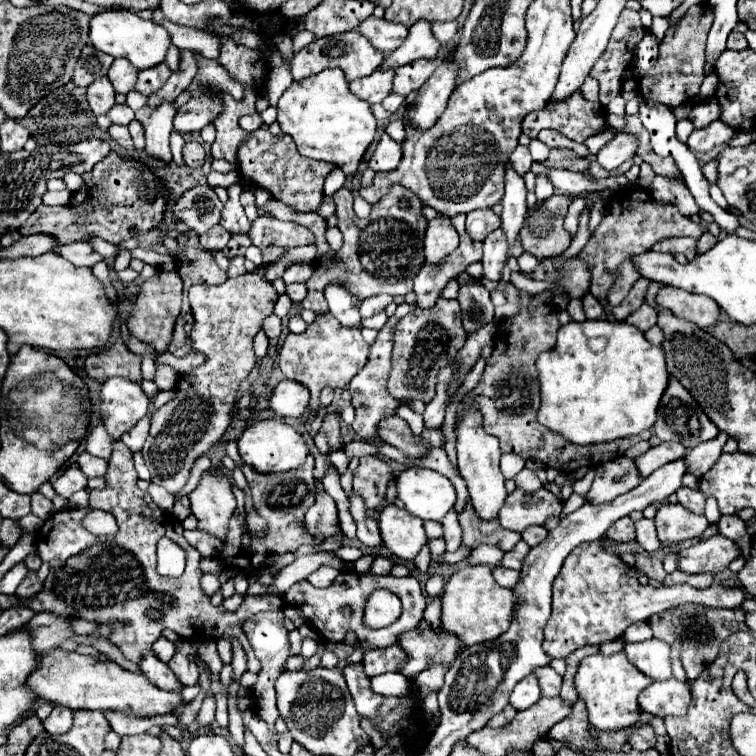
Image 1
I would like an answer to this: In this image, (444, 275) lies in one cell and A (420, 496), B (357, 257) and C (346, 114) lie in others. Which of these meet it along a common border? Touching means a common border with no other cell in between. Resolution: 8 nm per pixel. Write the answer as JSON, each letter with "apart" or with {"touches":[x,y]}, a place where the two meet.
{"A":"apart","B":{"touches":[416,275]},"C":"apart"}

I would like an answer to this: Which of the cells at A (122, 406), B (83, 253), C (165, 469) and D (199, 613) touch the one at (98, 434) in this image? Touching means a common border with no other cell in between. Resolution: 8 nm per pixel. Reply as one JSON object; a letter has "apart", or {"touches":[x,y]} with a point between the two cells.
{"A":{"touches":[108,432]},"B":"apart","C":"apart","D":{"touches":[112,451]}}

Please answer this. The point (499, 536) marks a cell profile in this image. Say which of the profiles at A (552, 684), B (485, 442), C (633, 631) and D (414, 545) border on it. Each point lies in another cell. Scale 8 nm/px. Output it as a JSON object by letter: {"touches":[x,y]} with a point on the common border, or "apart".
{"A":"apart","B":{"touches":[478,515]},"C":"apart","D":"apart"}

